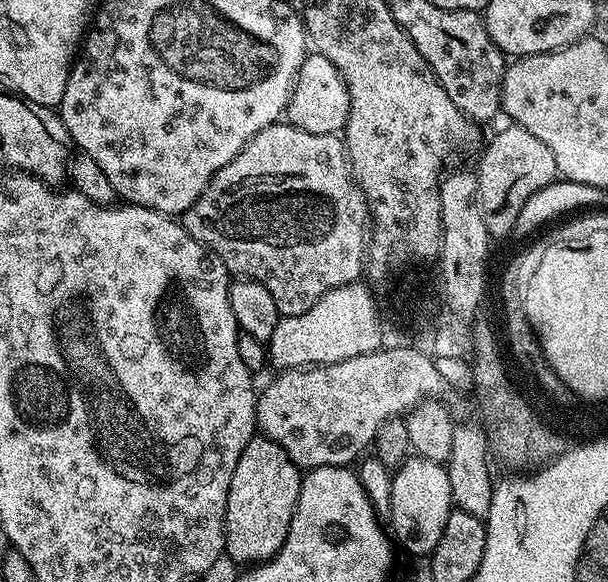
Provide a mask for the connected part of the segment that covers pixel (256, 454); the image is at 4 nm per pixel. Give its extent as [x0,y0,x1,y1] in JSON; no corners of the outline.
[225,436,302,564]

